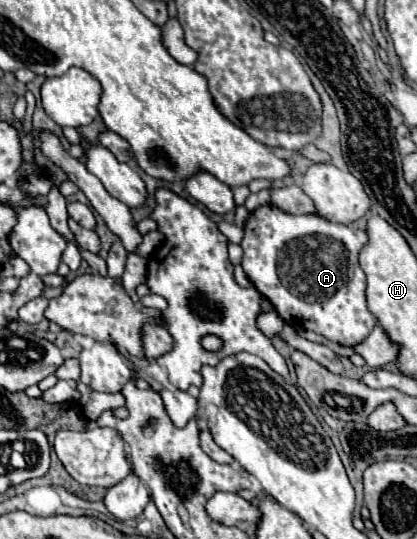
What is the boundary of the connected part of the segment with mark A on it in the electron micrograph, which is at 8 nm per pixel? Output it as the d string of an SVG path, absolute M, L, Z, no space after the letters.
M263 205L255 209L245 223L241 265L257 291L273 303L275 311L287 325L295 327L297 321L299 329L311 329L331 341L353 347L361 343L375 327L375 317L367 309L365 301L365 273L357 261L359 251L367 245L367 241L367 233L361 229L351 229L319 215L289 215L277 207Z

